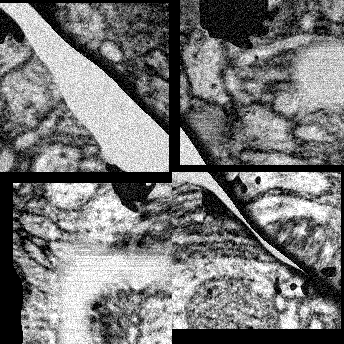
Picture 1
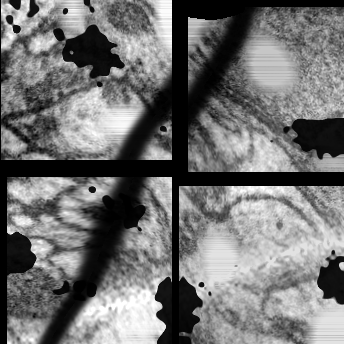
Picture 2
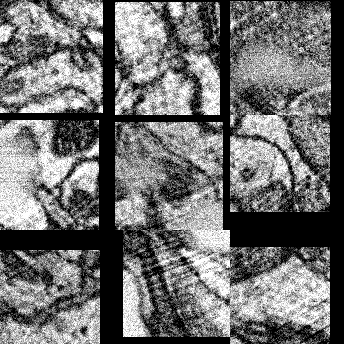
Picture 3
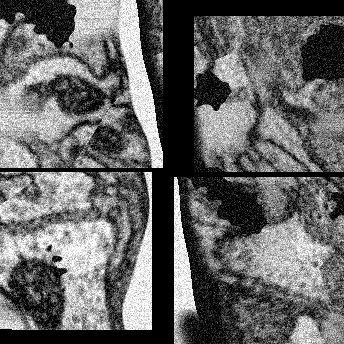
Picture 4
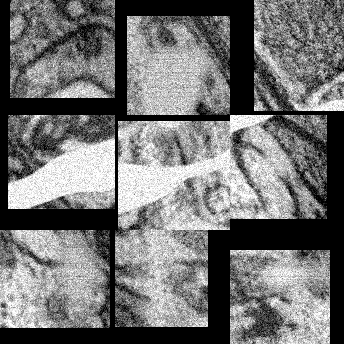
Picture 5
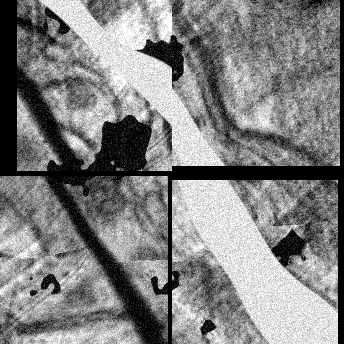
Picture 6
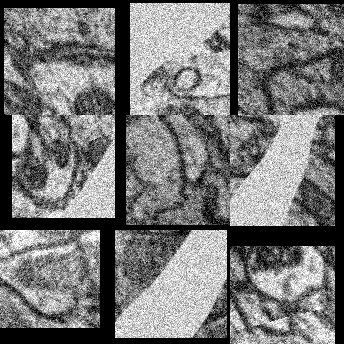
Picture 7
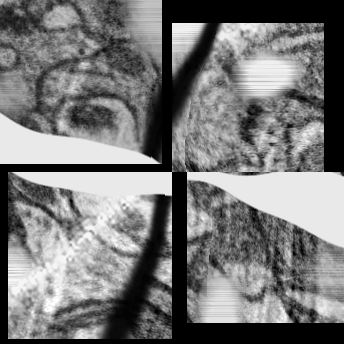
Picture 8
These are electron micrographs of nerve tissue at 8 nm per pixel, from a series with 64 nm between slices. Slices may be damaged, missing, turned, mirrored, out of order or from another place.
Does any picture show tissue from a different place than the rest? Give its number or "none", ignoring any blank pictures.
1

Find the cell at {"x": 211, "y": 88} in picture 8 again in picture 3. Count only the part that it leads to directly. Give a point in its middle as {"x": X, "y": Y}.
{"x": 168, "y": 109}

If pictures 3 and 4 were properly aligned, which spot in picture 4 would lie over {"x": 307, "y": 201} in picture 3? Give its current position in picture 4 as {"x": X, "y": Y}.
{"x": 314, "y": 206}

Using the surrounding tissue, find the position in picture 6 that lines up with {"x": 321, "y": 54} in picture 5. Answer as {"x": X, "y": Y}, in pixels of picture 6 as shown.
{"x": 289, "y": 67}

